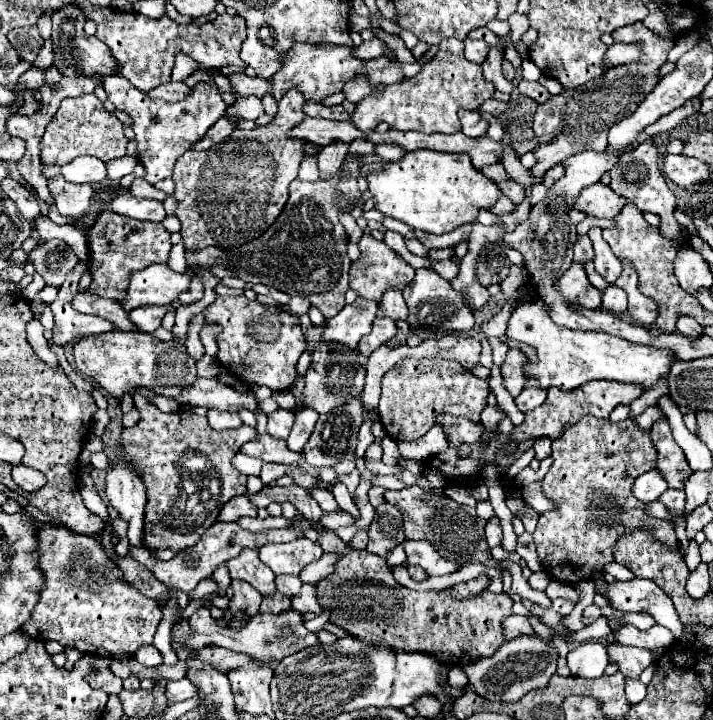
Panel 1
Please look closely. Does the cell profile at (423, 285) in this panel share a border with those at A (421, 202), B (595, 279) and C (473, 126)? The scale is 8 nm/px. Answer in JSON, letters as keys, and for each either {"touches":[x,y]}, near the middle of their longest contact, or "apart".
{"A":"apart","B":"apart","C":"apart"}

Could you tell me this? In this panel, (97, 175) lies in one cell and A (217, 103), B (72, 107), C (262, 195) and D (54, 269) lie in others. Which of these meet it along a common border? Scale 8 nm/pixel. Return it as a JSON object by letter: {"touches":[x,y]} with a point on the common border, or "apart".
{"A":"apart","B":{"touches":[85,154]},"C":"apart","D":"apart"}

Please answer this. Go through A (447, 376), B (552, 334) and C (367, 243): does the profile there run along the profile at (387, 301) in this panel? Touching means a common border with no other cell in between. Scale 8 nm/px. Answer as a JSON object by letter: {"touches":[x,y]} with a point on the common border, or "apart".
{"A":"apart","B":"apart","C":{"touches":[390,287]}}

